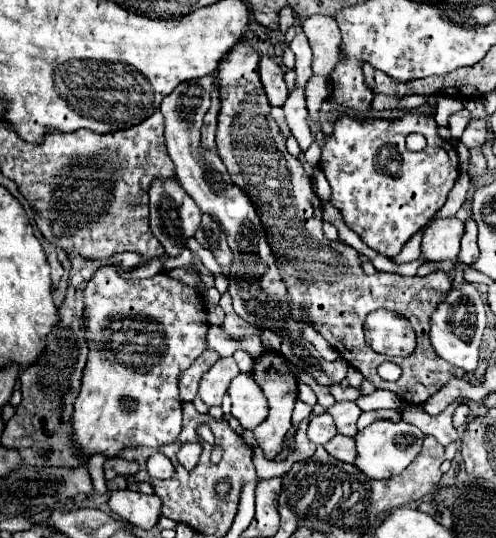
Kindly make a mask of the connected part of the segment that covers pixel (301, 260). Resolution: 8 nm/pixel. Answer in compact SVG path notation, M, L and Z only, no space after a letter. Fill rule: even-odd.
M240 39L240 43L236 43L230 49L230 55L224 55L224 61L218 63L218 75L216 75L216 87L220 93L220 113L218 113L218 127L216 127L216 149L218 155L222 157L224 165L230 171L232 181L252 199L256 213L266 229L268 235L268 243L276 255L278 261L278 269L280 275L284 277L286 285L288 285L288 297L290 297L290 307L292 307L292 315L302 321L302 309L300 305L306 305L306 313L310 315L310 325L322 333L322 337L342 355L342 359L346 359L352 367L356 367L364 379L368 379L370 383L376 385L376 389L388 389L394 391L404 403L410 405L422 405L428 397L432 397L434 393L438 393L438 389L450 381L452 377L464 377L466 373L450 363L446 363L444 359L440 359L436 355L436 351L430 345L428 339L428 331L430 331L430 315L434 313L434 307L438 303L442 303L442 299L446 297L446 291L450 291L452 281L450 275L444 271L426 275L426 277L402 277L402 275L392 275L392 273L374 273L374 275L366 275L362 271L360 265L360 253L356 253L356 249L352 249L346 243L340 241L330 241L324 237L322 233L322 203L318 199L318 195L314 193L312 181L306 175L302 163L292 157L286 151L286 139L282 137L278 125L274 123L272 115L270 115L270 103L266 99L266 93L262 89L262 83L258 79L258 53L252 49L252 45L246 39ZM374 309L392 309L398 311L402 315L406 315L406 319L412 323L416 337L418 337L418 345L416 351L406 357L406 359L390 359L396 365L400 365L402 369L402 377L394 383L382 381L380 375L376 373L376 367L382 361L388 361L386 355L378 355L372 347L366 345L364 341L364 333L362 333L362 325L364 319L370 311Z

